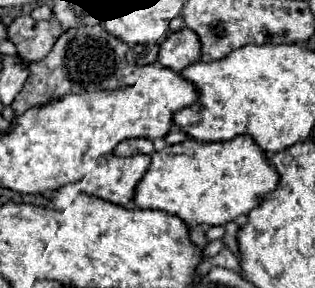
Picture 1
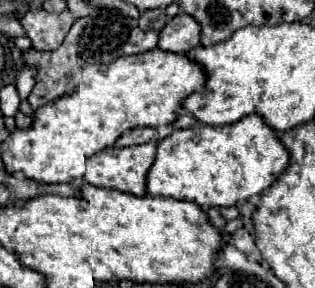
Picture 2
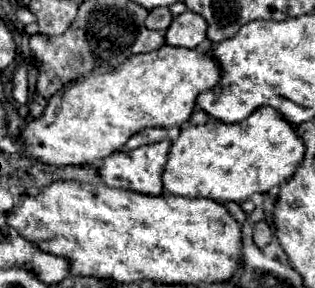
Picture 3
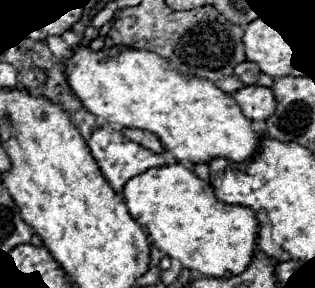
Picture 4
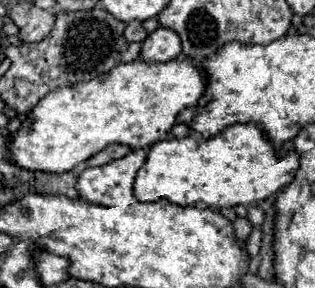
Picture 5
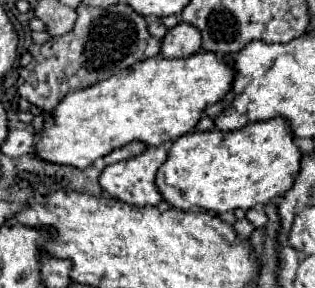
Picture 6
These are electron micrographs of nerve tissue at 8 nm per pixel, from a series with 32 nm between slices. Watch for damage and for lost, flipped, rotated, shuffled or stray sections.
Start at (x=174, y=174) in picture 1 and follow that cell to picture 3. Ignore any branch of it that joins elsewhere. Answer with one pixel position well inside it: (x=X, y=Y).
(x=226, y=163)

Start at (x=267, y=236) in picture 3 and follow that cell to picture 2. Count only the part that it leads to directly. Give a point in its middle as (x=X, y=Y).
(x=242, y=240)

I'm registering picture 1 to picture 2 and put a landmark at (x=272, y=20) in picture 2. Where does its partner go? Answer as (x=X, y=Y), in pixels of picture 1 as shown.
(x=273, y=41)

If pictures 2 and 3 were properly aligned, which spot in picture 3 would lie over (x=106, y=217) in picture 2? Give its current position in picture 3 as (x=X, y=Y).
(x=121, y=218)

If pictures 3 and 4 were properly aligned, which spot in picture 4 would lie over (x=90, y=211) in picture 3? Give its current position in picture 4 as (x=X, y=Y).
(x=55, y=146)

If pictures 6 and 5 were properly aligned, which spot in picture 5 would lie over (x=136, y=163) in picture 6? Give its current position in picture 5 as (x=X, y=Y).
(x=117, y=167)

